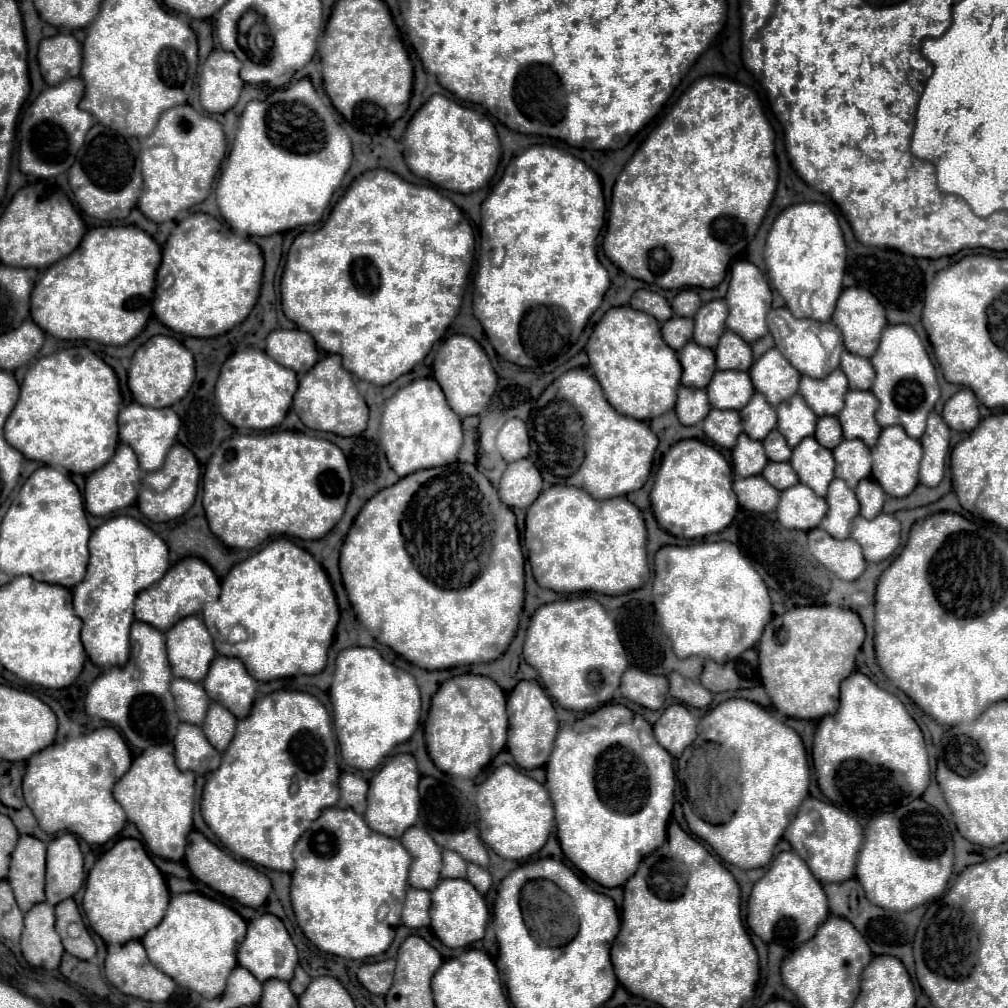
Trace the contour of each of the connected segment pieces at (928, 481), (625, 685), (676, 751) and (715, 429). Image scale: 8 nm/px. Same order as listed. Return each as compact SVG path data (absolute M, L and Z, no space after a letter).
M930 412L928 426L924 436L920 438L924 456L922 456L922 468L920 468L920 482L926 486L938 486L944 474L944 462L950 448L950 428L942 420L940 414Z
M628 668L620 680L620 692L636 704L658 710L664 706L668 694L668 680L666 676L648 674L638 668Z
M672 704L654 724L654 736L672 756L680 756L684 748L694 742L696 724L696 718L686 706Z
M712 408L710 414L704 420L704 434L718 446L724 448L732 448L736 444L738 434L742 432L742 422L740 422L740 414L738 412L722 412Z

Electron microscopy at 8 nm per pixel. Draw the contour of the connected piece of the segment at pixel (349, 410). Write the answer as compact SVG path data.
M328 354L324 356L310 372L306 372L300 380L298 392L294 394L292 410L300 416L300 420L312 430L334 432L338 436L358 436L366 430L370 410L360 396L352 374L342 368L342 358Z

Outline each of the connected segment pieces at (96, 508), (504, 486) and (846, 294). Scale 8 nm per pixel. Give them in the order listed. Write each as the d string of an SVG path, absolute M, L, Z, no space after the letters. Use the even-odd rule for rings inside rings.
M120 444L110 462L106 462L102 468L88 474L86 490L84 490L86 510L92 516L108 516L108 514L112 514L112 512L116 512L120 508L126 508L126 506L134 504L134 500L138 496L140 476L142 476L142 470L138 466L134 450L128 444Z
M530 458L508 464L502 474L498 496L510 508L526 510L542 492L542 476Z
M852 286L852 288L842 290L838 304L836 304L836 310L834 310L834 316L832 316L832 322L840 328L840 332L844 336L844 346L848 352L870 358L876 352L880 334L886 326L886 312L872 292L866 292L864 288L858 288L858 286Z

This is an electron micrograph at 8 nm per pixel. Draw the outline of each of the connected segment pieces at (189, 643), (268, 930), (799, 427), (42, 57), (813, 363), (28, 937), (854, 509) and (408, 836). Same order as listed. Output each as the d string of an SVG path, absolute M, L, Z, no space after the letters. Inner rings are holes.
M186 616L166 632L172 674L200 682L216 656L212 636L200 616Z
M262 914L256 920L248 922L246 938L238 948L238 964L244 966L246 970L254 972L254 976L258 976L258 980L262 980L262 982L266 982L270 978L280 978L280 980L288 982L294 976L294 968L298 964L298 952L278 916Z
M794 394L790 400L784 400L778 408L778 430L786 436L790 448L800 444L806 436L814 434L818 416L802 400L800 394Z
M72 34L44 38L38 46L38 64L48 86L60 84L70 76L80 76L82 46Z
M776 308L770 312L770 334L776 342L776 348L790 360L790 364L794 364L794 368L798 368L798 372L810 376L810 378L824 378L826 374L830 374L834 368L838 368L838 360L840 360L840 352L844 350L842 346L842 340L838 336L838 328L828 322L828 324L822 324L822 322L814 322L814 320L798 320L790 314L788 308ZM774 318L782 318L784 320L784 326L776 324ZM824 330L832 330L834 332L834 346L830 346L832 350L826 348L826 342L820 340L820 332Z
M46 902L34 904L24 914L24 932L20 936L20 950L30 966L58 968L64 948L54 930L54 908Z
M834 478L828 488L826 502L830 506L828 514L822 518L822 528L830 532L830 536L842 540L850 532L850 522L858 514L860 506L852 488L848 488L840 478Z
M422 826L408 828L400 838L400 842L412 856L408 884L414 888L432 890L434 884L438 884L440 880L442 848L432 840L432 836Z

